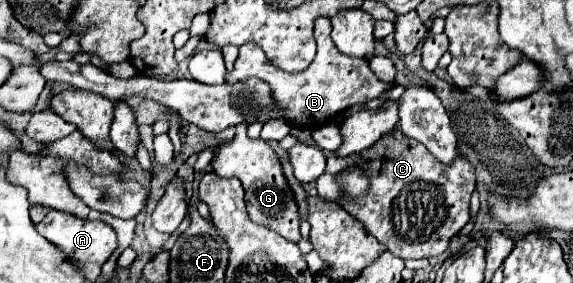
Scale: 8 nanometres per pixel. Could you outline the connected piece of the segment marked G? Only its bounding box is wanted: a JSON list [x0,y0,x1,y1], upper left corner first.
[211,122,301,242]

